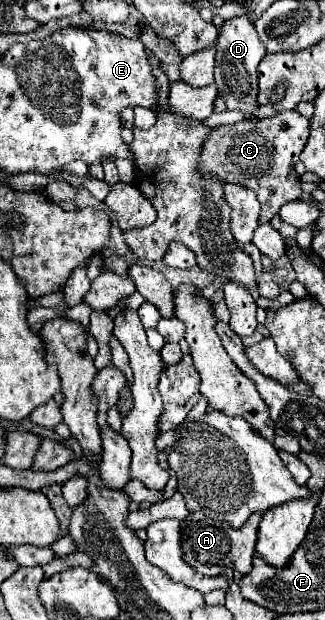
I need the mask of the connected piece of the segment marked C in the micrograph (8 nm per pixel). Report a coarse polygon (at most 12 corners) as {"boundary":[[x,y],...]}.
{"boundary":[[308,119],[220,125],[200,169],[254,189],[268,223],[302,193]]}

